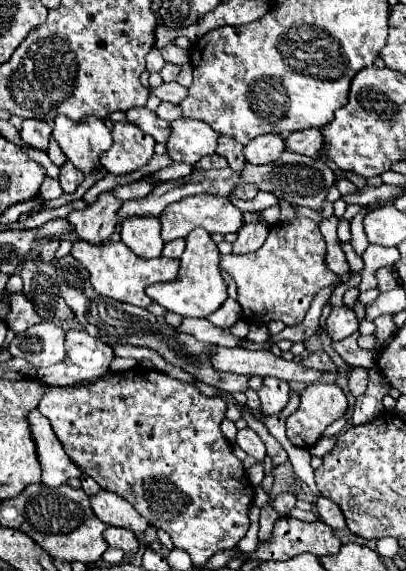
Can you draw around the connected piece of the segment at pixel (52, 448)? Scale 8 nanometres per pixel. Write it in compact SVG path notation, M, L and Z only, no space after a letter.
M35 409L29 413L29 423L31 423L31 433L37 443L37 453L39 453L39 463L43 469L43 485L53 487L53 485L63 485L71 477L81 477L83 471L79 465L67 457L63 445L55 437L49 421Z

